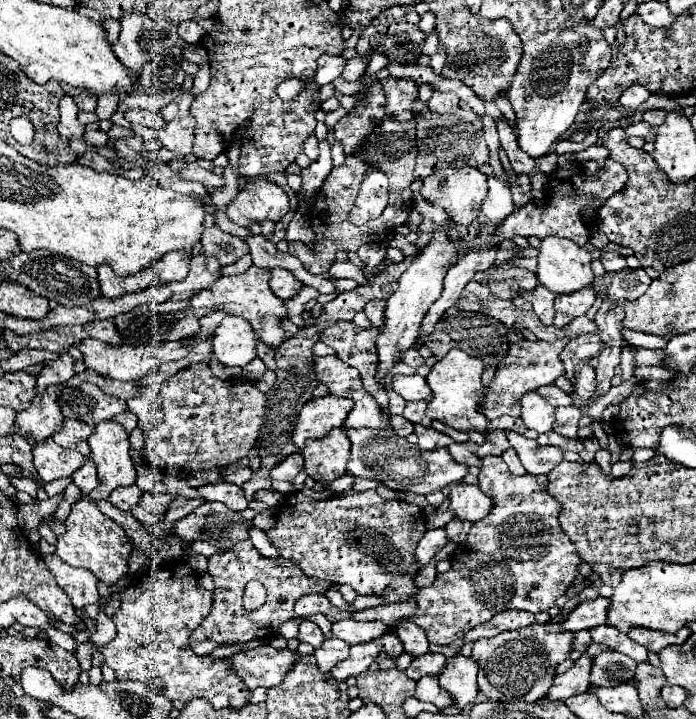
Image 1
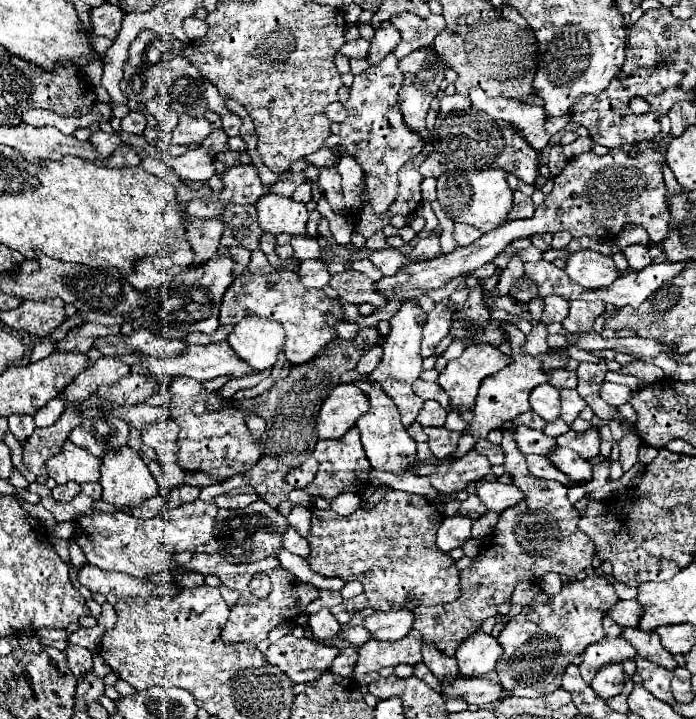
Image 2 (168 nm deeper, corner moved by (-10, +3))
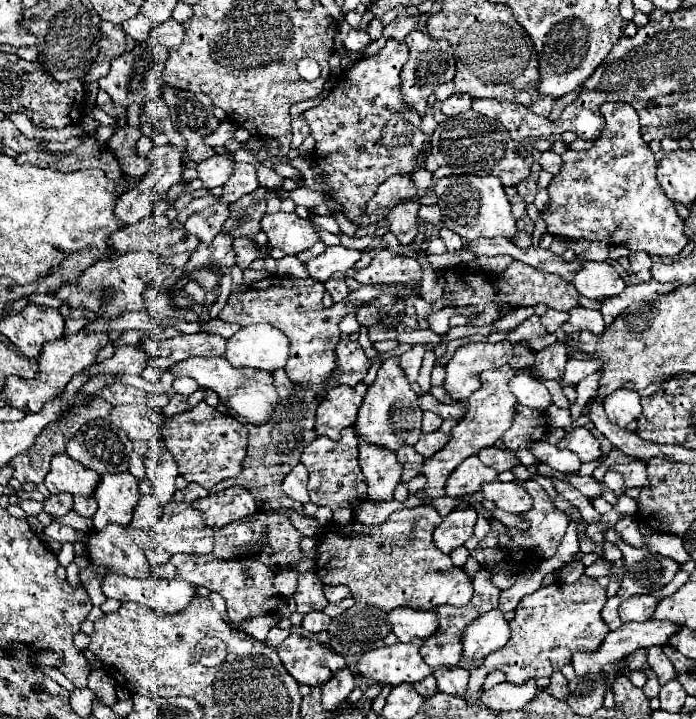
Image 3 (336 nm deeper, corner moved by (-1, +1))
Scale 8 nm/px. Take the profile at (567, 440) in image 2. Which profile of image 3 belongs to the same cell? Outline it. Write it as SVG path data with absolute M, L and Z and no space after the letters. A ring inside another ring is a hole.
M575 427L573 431L569 431L559 443L559 449L569 449L573 451L581 463L589 463L601 457L601 449L599 449L599 441L593 437L593 433L585 427Z

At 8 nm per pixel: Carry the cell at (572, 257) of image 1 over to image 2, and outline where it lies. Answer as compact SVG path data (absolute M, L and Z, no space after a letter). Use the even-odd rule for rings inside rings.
M576 251L570 255L566 273L572 281L586 289L602 289L616 281L620 275L614 261L608 255L596 251Z

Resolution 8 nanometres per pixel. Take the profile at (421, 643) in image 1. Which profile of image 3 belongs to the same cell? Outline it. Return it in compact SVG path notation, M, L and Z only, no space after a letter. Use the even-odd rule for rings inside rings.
M453 667L453 669L435 669L433 677L437 681L437 689L457 695L459 697L465 693L467 689L467 681L469 681L469 673L463 667Z

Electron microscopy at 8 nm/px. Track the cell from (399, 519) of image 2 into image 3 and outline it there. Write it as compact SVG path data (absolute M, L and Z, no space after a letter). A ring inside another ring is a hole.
M419 505L413 509L399 509L389 515L385 523L365 525L361 521L351 521L347 527L333 525L331 531L325 531L317 537L317 575L323 585L347 585L357 603L379 607L381 611L391 611L395 607L411 609L435 609L437 605L455 605L463 607L473 597L471 579L461 567L451 563L451 557L435 549L433 529L439 525L441 515L429 507Z

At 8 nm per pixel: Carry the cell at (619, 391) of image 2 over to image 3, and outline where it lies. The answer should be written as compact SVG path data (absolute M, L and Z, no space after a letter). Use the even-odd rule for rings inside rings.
M617 389L609 397L603 399L605 413L611 423L625 427L633 419L641 415L641 403L639 403L639 393L633 389Z

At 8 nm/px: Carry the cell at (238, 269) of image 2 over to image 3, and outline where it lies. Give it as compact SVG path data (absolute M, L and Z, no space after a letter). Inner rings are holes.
M251 239L233 241L233 251L235 251L235 261L237 261L239 269L247 269L255 261L255 257L267 255L267 251L255 249L255 241L251 241Z

